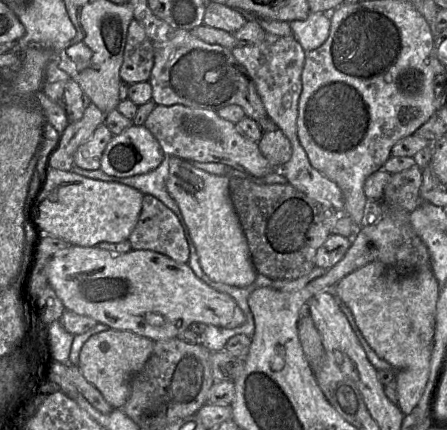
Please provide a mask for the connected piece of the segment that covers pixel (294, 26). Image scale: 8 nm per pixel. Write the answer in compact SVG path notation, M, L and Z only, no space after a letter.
M330 12L310 13L305 20L289 22L292 36L305 52L320 47L328 38L331 21Z

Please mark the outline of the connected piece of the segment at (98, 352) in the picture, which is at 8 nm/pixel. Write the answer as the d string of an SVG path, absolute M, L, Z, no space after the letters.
M109 329L91 336L80 351L78 367L114 408L121 409L130 394L130 382L152 354L154 342L130 331Z

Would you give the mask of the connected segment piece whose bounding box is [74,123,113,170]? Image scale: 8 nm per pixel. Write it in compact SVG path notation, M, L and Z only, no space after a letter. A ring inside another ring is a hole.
M104 123L99 125L89 140L76 150L74 165L85 170L100 169L103 151L112 136L113 134Z

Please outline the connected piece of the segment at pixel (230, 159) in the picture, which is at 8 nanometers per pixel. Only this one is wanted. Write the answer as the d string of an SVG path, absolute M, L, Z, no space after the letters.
M156 105L143 124L159 142L166 156L189 162L220 163L256 177L264 177L280 168L273 168L262 155L257 142L241 135L236 124L221 118L215 111L188 107Z

